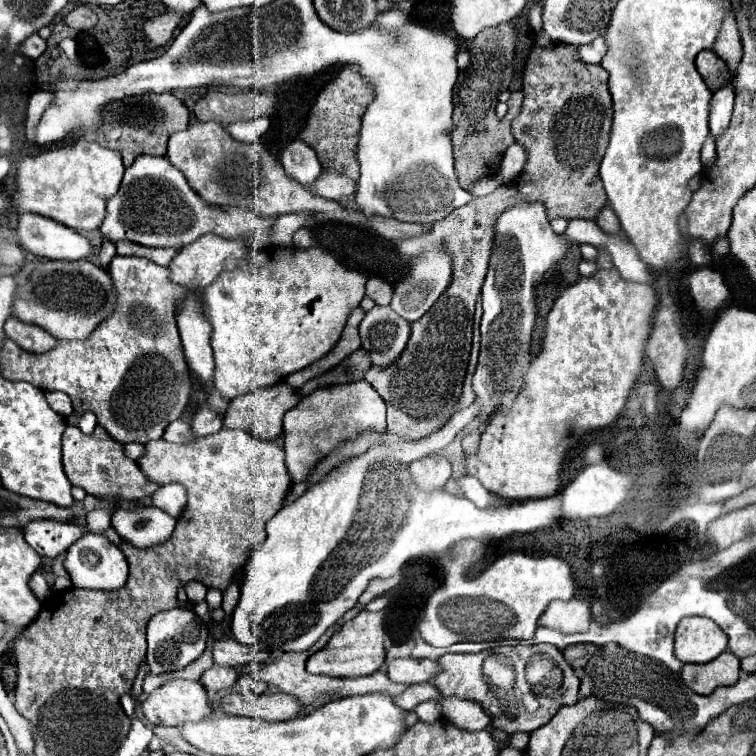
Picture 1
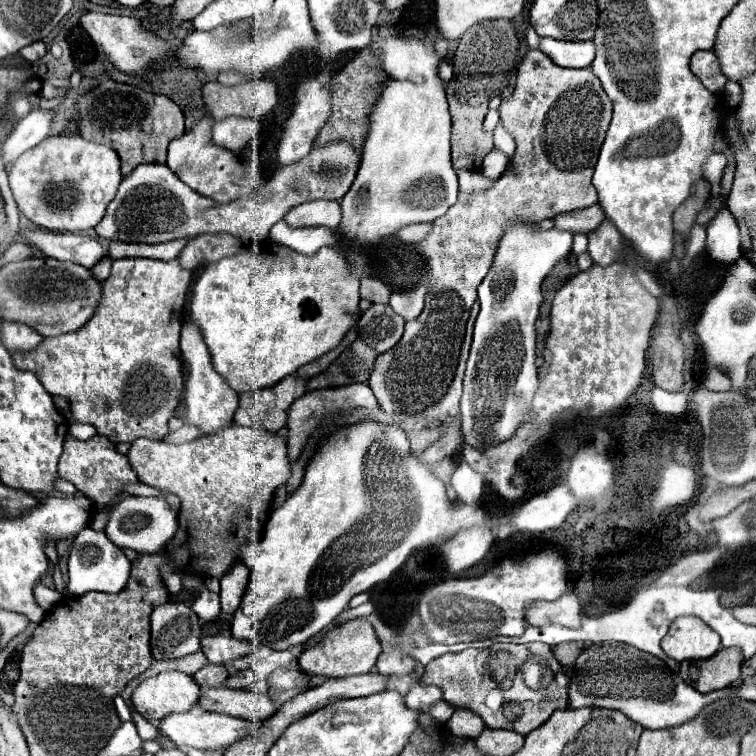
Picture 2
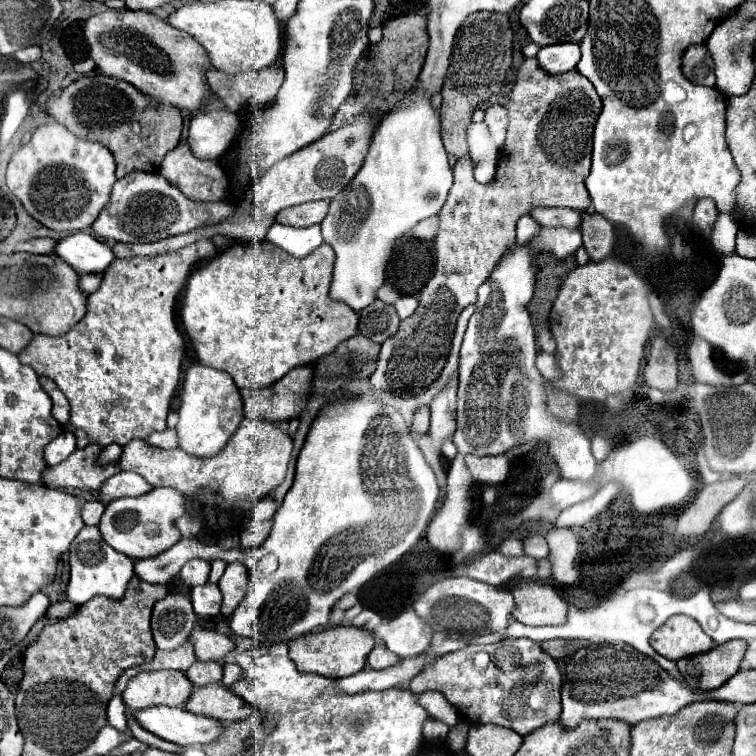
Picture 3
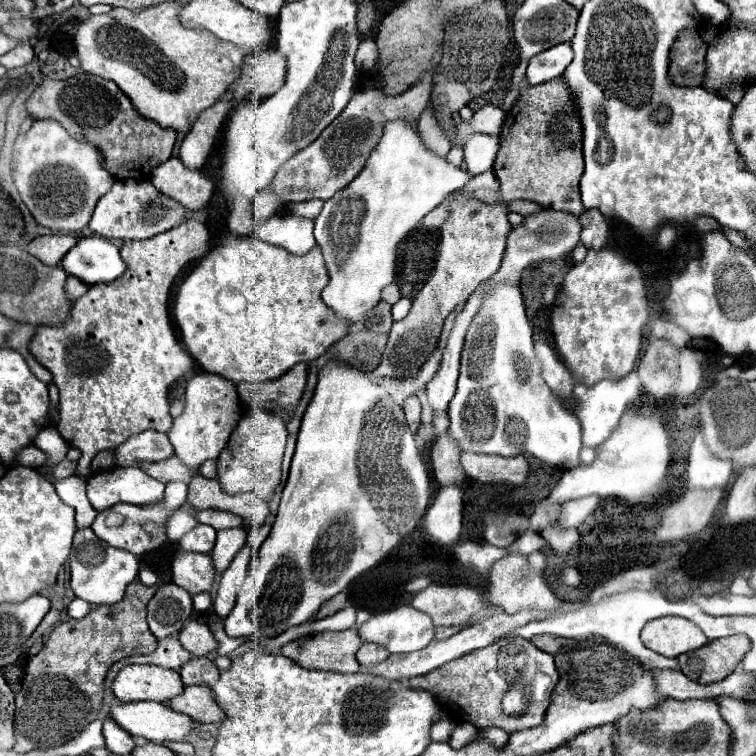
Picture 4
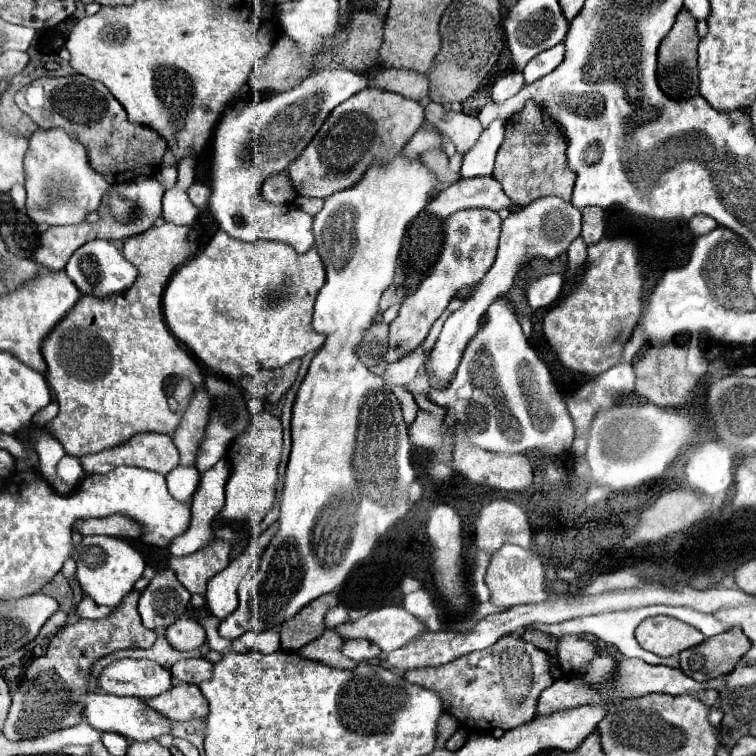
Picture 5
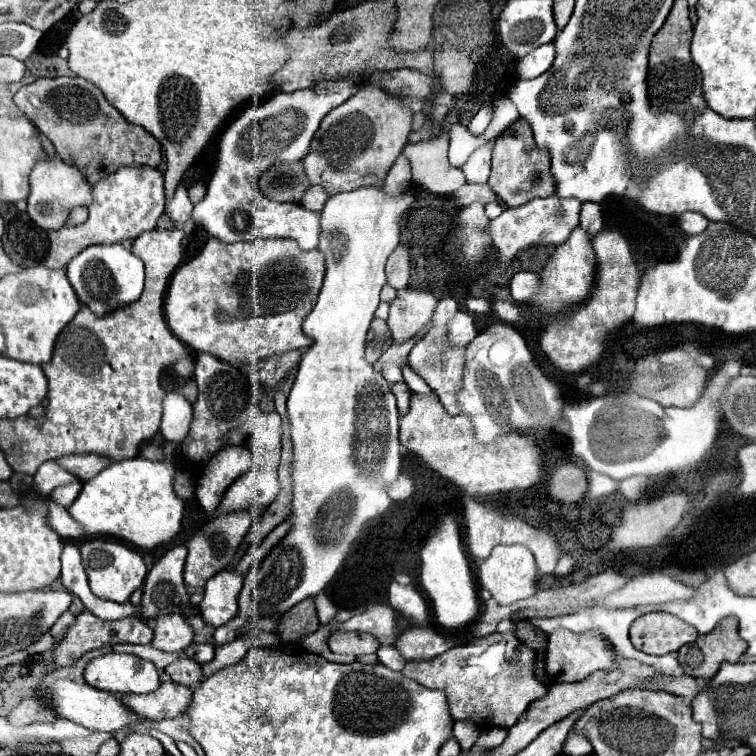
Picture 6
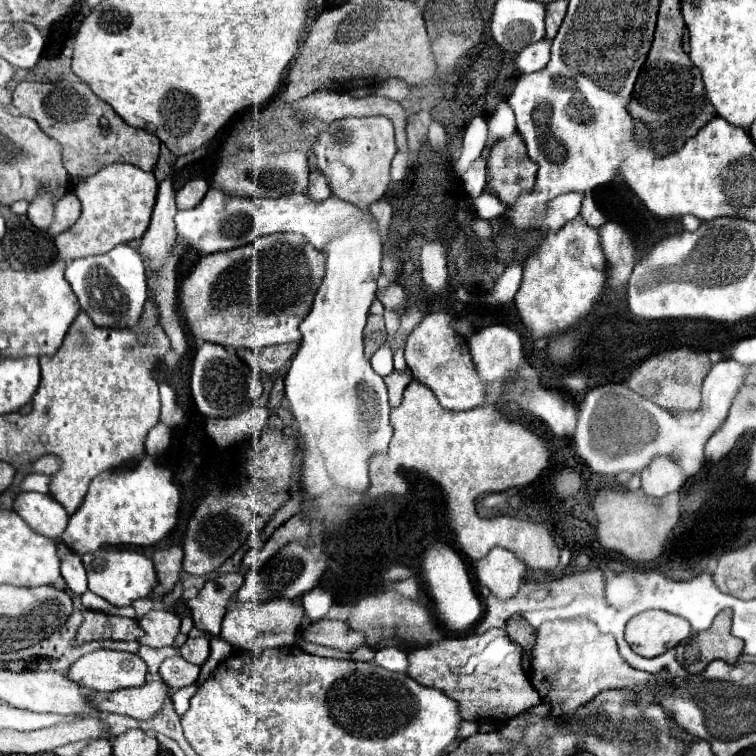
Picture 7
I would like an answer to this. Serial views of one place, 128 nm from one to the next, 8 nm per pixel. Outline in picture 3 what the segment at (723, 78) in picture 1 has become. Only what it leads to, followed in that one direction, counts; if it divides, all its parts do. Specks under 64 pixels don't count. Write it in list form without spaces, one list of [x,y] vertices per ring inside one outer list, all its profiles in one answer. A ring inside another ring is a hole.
[[[692,44],[682,56],[682,74],[702,86],[714,86],[714,62],[706,44]]]

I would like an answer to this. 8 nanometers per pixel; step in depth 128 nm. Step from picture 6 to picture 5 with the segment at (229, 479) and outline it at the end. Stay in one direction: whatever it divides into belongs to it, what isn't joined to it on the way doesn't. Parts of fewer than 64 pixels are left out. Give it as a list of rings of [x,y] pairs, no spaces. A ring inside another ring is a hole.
[[[226,458],[218,460],[214,468],[204,472],[200,486],[192,498],[190,528],[170,544],[172,556],[186,556],[206,546],[212,540],[212,520],[224,506],[224,486],[230,478],[232,466]]]

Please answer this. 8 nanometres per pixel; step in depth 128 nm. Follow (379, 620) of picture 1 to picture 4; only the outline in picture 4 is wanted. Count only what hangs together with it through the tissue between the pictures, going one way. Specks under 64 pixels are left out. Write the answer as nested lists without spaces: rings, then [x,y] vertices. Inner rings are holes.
[[[356,630],[318,632],[314,636],[288,642],[280,652],[304,668],[354,674],[360,670],[354,658],[360,644],[362,640]]]

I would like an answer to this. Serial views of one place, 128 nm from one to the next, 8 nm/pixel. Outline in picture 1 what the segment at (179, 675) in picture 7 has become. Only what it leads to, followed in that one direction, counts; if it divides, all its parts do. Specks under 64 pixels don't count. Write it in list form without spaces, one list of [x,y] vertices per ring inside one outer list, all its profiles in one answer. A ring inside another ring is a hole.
[[[212,666],[204,672],[204,676],[200,678],[202,686],[210,692],[218,692],[224,688],[230,688],[236,682],[236,670],[234,668],[226,668],[226,666]]]

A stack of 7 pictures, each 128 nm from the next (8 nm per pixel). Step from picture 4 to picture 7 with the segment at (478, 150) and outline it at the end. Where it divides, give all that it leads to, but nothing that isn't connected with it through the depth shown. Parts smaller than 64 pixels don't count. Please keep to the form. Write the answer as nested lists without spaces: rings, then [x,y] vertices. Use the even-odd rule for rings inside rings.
[[[478,158],[472,162],[472,166],[462,174],[462,186],[468,196],[476,198],[482,194],[486,186],[486,160]]]

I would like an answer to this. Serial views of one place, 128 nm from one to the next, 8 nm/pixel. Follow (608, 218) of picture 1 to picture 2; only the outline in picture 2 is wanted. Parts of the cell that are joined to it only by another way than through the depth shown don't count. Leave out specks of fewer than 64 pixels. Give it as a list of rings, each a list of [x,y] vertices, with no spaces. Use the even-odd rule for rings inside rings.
[[[594,204],[594,206],[590,206],[590,208],[582,208],[582,210],[558,214],[558,216],[552,218],[552,222],[554,222],[554,228],[558,228],[558,230],[588,234],[588,232],[592,232],[592,228],[596,228],[604,218],[606,218],[606,216],[604,216],[604,212],[600,212],[600,206]]]

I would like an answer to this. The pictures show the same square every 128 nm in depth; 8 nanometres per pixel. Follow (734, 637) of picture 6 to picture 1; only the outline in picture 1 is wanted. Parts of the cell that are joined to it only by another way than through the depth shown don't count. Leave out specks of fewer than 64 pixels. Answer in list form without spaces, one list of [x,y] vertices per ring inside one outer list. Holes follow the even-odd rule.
[[[722,652],[708,664],[684,664],[684,684],[696,694],[710,694],[718,686],[732,686],[740,676],[740,658],[732,652]]]

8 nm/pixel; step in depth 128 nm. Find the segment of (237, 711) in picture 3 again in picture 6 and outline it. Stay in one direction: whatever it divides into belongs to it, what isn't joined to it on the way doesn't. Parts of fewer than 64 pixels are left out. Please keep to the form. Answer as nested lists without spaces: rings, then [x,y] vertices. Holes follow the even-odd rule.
[[[164,680],[154,692],[122,694],[120,700],[130,712],[134,712],[140,718],[162,720],[182,714],[192,700],[192,690],[172,680]]]

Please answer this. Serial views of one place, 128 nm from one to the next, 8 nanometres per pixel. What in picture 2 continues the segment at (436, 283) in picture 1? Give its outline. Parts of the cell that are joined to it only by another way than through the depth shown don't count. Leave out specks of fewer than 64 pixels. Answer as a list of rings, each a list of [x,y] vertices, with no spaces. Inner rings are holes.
[[[424,280],[420,282],[414,290],[410,292],[396,292],[390,296],[390,306],[394,312],[398,312],[404,320],[414,320],[424,306],[424,296],[430,288],[430,282]]]

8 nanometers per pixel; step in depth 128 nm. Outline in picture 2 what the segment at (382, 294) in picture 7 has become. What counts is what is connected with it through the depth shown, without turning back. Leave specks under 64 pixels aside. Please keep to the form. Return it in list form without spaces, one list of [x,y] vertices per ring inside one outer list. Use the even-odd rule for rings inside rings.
[[[530,50],[524,56],[522,64],[518,66],[514,94],[512,98],[502,100],[500,104],[500,120],[516,140],[516,152],[508,162],[508,168],[484,192],[466,194],[460,190],[458,202],[450,206],[450,210],[434,222],[434,228],[428,234],[428,238],[418,244],[418,252],[428,260],[428,266],[432,270],[432,290],[426,296],[422,314],[412,322],[406,322],[404,336],[400,338],[400,342],[394,348],[386,350],[384,354],[378,354],[374,372],[370,374],[368,380],[378,404],[386,412],[412,412],[412,414],[420,412],[426,406],[438,402],[448,390],[458,364],[460,344],[464,340],[464,324],[468,320],[472,304],[476,302],[476,288],[492,266],[500,236],[504,234],[504,226],[516,224],[516,220],[524,220],[524,222],[534,222],[534,218],[544,220],[562,212],[572,212],[596,204],[598,196],[596,190],[592,188],[590,178],[610,118],[612,118],[612,102],[590,68],[586,70],[560,68],[548,62],[548,56],[544,56],[540,50]]]

